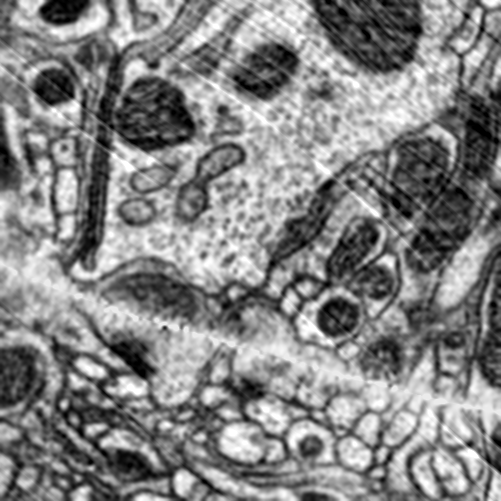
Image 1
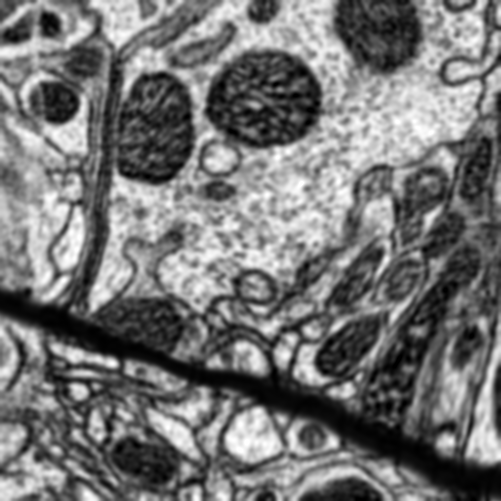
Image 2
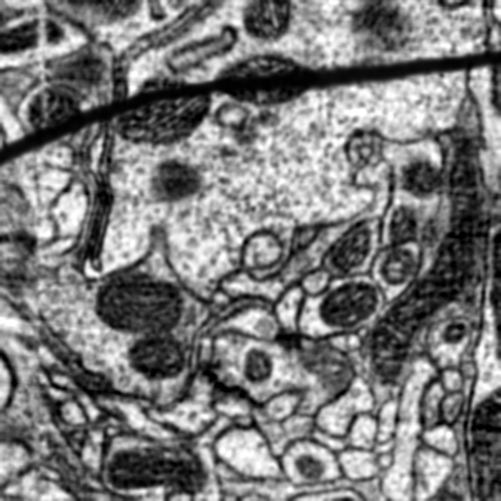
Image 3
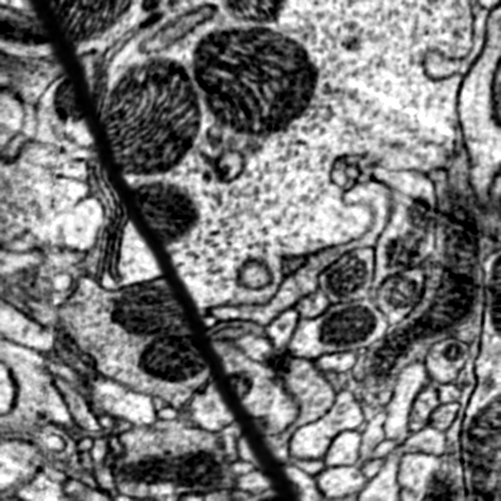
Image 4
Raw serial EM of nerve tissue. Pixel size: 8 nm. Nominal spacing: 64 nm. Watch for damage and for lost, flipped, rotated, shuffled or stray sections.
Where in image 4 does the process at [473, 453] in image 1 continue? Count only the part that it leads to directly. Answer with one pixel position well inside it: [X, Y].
[429, 440]

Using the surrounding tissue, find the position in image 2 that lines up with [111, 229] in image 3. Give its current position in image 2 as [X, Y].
[103, 265]

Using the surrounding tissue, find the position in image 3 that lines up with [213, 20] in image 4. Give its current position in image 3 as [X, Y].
[227, 45]

